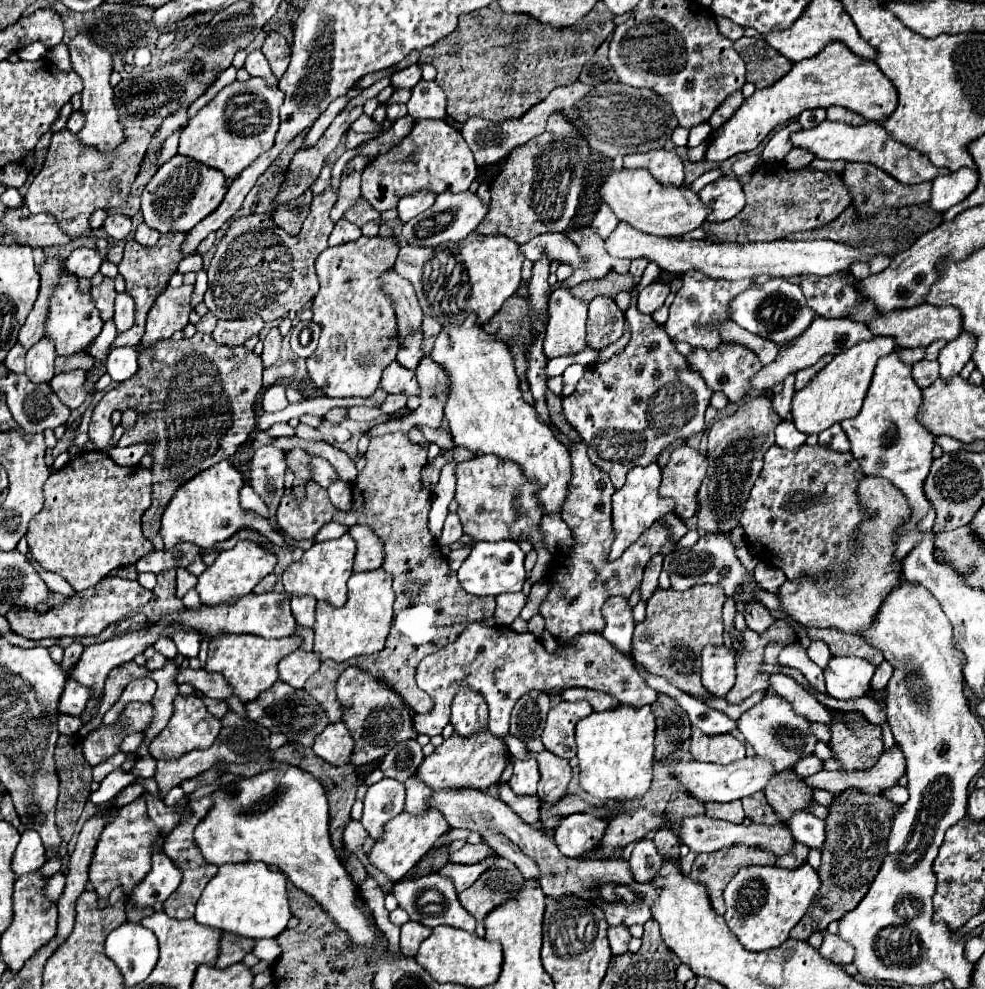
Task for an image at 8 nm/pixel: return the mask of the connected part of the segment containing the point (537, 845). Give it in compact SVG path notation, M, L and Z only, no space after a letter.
M449 788L437 790L431 794L429 804L441 808L449 818L451 828L467 828L471 832L481 832L481 828L497 828L503 832L513 844L517 844L535 864L539 866L539 886L549 898L561 896L579 896L597 908L601 908L607 916L609 926L625 924L645 924L651 918L651 904L657 900L657 890L651 884L637 884L631 878L627 860L573 860L561 856L557 844L549 840L549 836L541 836L529 824L523 824L521 818L499 798L493 798L481 790L473 788Z

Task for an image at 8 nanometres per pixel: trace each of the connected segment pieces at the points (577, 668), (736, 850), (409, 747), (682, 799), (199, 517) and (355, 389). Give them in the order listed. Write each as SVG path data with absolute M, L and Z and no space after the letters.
M469 624L469 628L465 628L465 632L453 644L447 644L441 650L437 650L435 654L425 656L417 664L415 680L417 680L417 686L421 690L425 690L429 696L433 696L433 700L435 700L433 712L415 716L415 724L413 724L417 734L427 734L427 736L441 734L441 730L449 722L451 700L453 700L455 692L459 688L465 688L465 686L471 686L485 696L485 702L488 705L488 728L495 736L507 736L509 716L511 716L515 702L525 692L531 692L531 690L561 694L567 688L583 686L583 688L607 692L613 698L617 698L621 704L629 704L629 706L635 706L635 708L641 708L645 704L653 704L657 700L657 692L653 688L649 688L645 684L645 680L641 680L639 672L635 670L635 664L627 656L621 656L601 634L579 634L577 646L559 648L555 654L549 654L543 648L543 644L531 632L519 634L519 632L515 632L513 628L507 628L507 626L485 626L485 624Z
M733 844L711 854L699 854L693 862L693 870L689 876L695 882L701 882L703 886L707 886L715 912L723 914L725 912L723 890L731 882L731 878L743 866L751 866L751 864L773 866L775 862L777 862L777 856L769 850L761 850L745 844Z
M405 740L397 744L381 762L381 770L387 778L405 782L407 778L417 772L419 764L423 762L423 752L421 744L417 740Z
M679 790L671 796L665 814L669 816L669 820L673 822L673 830L677 830L677 824L683 822L685 816L699 816L705 814L705 802L693 798L689 792Z
M229 460L215 464L213 468L201 472L197 478L189 480L189 484L181 486L175 492L175 496L161 520L161 536L165 540L165 548L171 548L179 542L193 542L199 548L213 548L215 542L227 540L235 532L245 530L245 528L261 532L275 546L287 546L287 542L277 532L273 532L273 528L269 526L269 522L265 518L261 518L259 514L255 514L251 510L241 508L239 490L243 486L245 486L245 480L243 480L241 472Z
M361 236L343 246L327 248L317 258L321 290L311 308L313 320L321 326L321 338L317 350L307 358L307 370L325 396L373 396L381 372L395 360L397 316L379 278L393 270L397 254L399 240L395 236Z

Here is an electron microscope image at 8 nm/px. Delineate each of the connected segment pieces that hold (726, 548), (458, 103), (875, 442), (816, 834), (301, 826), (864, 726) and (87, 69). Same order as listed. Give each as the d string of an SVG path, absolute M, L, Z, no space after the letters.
M720 532L707 533L705 536L701 536L699 542L695 546L691 546L691 548L675 550L673 556L665 558L663 570L669 574L671 586L675 590L689 590L691 586L697 586L697 584L721 584L725 588L725 594L733 596L735 588L739 584L743 584L745 590L747 590L749 582L751 582L751 588L757 586L753 576L747 574L743 564L737 560L734 545L725 538L724 533Z
M491 2L487 8L461 14L459 26L451 36L439 40L437 44L425 48L419 56L421 64L433 64L437 70L435 82L447 94L447 112L455 122L467 122L469 118L485 118L495 124L521 118L531 106L539 104L549 96L549 92L557 86L567 86L577 82L583 64L595 54L595 50L605 42L605 38L615 30L613 14L607 10L603 2L599 2L587 16L579 20L573 28L565 28L561 32L553 32L553 28L545 28L545 24L537 24L529 20L529 16L513 14L505 16L497 2Z
M891 352L877 362L869 392L865 396L865 404L855 418L843 420L841 426L851 440L851 452L859 460L865 474L881 476L893 482L911 504L911 520L897 530L897 550L895 558L903 560L909 550L921 540L921 532L917 530L917 522L931 508L929 500L923 494L923 480L931 468L931 448L935 436L929 434L917 420L919 406L923 402L921 388L915 384L911 376L911 364L905 364L899 358L899 352Z
M797 812L793 820L789 820L789 830L793 832L793 838L809 848L823 850L823 844L827 840L825 834L825 822L813 816L811 812Z
M275 768L263 772L261 776L243 778L235 784L237 794L229 790L219 790L213 794L215 806L209 810L209 816L195 828L195 842L209 864L223 866L223 864L237 864L237 862L265 862L267 866L279 866L279 870L303 892L313 896L329 916L349 932L353 946L361 948L377 948L379 942L379 928L365 916L357 904L355 884L351 876L341 866L339 858L329 840L329 808L325 800L323 786L309 776L309 772L301 772L299 768Z
M843 714L843 720L829 724L831 730L831 750L835 760L841 762L845 770L867 770L883 754L881 728L871 724L867 718L853 718L853 714Z
M83 30L67 44L67 48L69 48L69 56L71 56L71 66L85 84L85 88L81 92L81 112L85 114L85 124L83 124L81 132L77 134L77 138L87 148L95 148L99 152L113 154L115 148L125 142L125 132L123 132L123 126L119 124L119 114L115 108L113 86L109 84L109 78L113 72L113 56L109 50L93 44L91 36Z

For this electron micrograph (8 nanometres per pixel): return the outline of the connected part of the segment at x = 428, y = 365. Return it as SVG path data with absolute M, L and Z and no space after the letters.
M429 356L419 364L415 370L415 376L421 384L421 406L411 412L409 416L401 416L391 419L389 422L375 426L373 430L367 432L369 438L383 436L385 434L398 431L409 432L419 426L429 426L429 428L439 428L443 422L443 406L447 400L449 392L449 376L443 372L439 364L435 364Z

